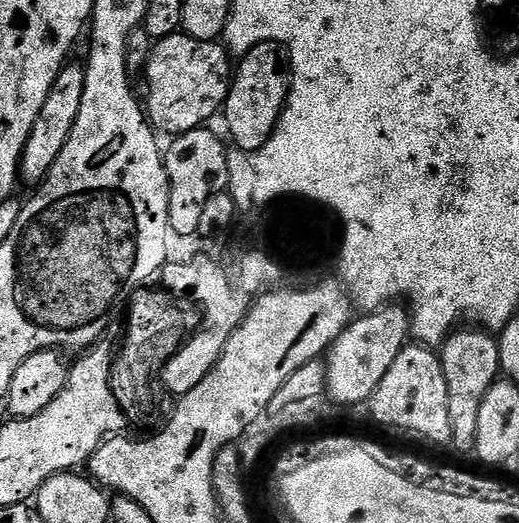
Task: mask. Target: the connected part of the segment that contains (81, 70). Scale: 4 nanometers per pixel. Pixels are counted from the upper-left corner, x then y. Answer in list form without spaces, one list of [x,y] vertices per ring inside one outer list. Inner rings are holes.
[[[78,62],[66,63],[55,78],[55,86],[51,86],[51,94],[47,94],[47,102],[43,102],[43,110],[39,110],[39,118],[35,118],[35,126],[31,126],[31,134],[27,138],[27,146],[21,155],[20,179],[32,186],[40,185],[41,181],[55,166],[55,158],[67,146],[67,138],[75,126],[75,118],[79,118],[79,106],[83,102],[85,89],[85,66]]]

